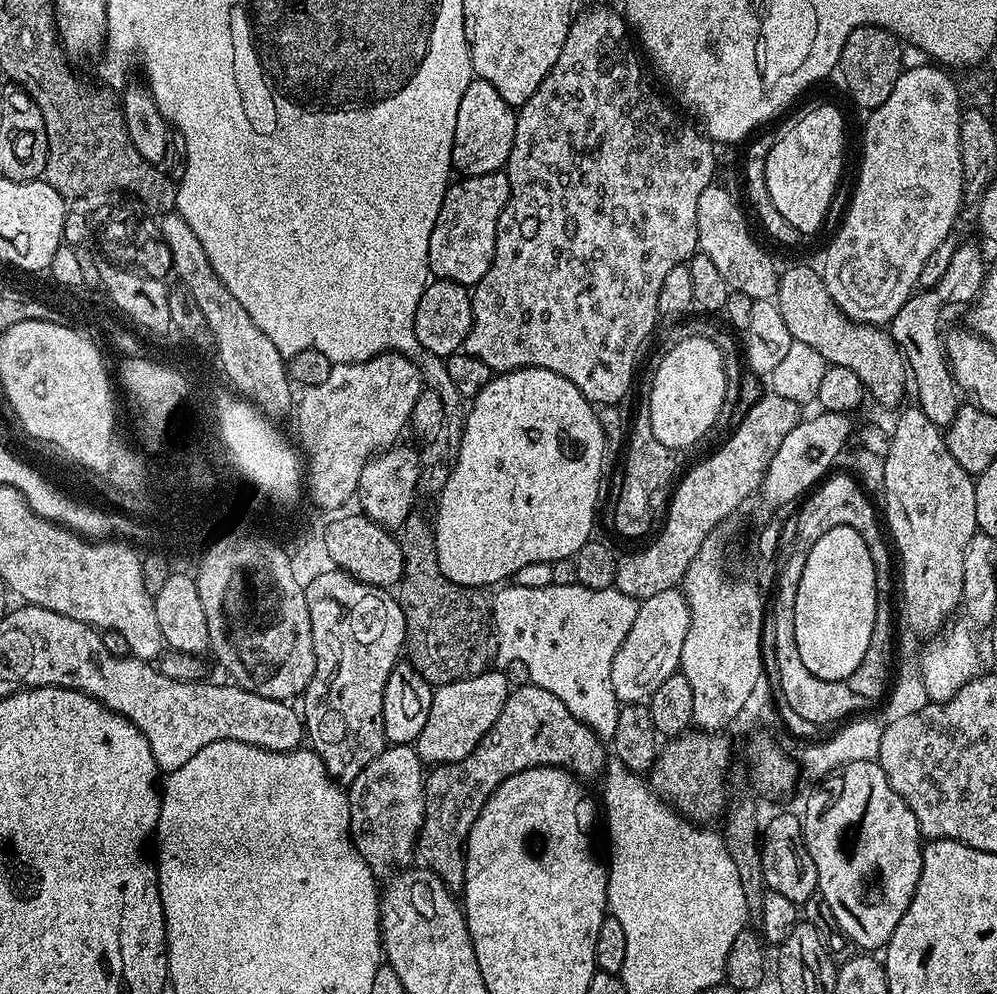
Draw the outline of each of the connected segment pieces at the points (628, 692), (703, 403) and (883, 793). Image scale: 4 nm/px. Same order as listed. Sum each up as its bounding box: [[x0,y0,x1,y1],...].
[[612,587,690,705],[646,336,727,450],[802,760,924,949]]

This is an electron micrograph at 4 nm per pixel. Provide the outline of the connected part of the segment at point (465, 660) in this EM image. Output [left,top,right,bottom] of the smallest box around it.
[398,529,494,686]

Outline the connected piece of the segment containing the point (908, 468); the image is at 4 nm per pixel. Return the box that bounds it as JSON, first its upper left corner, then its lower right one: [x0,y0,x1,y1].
[882,406,978,638]

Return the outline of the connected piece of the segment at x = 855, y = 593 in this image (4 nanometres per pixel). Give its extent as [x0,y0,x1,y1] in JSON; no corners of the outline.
[794,524,876,680]

